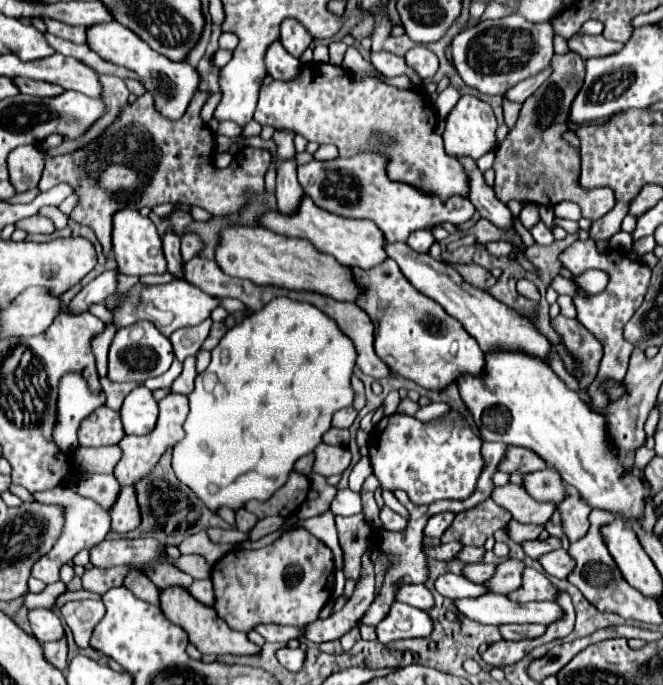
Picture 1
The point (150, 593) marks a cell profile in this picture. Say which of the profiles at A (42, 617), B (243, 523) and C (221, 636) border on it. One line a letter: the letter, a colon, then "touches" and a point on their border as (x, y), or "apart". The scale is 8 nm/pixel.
A: apart
B: apart
C: touches (158, 598)

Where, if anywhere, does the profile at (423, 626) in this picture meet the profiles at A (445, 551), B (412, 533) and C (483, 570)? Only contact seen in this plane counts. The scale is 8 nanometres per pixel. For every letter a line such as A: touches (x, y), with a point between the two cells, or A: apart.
A: apart
B: touches (386, 614)
C: apart

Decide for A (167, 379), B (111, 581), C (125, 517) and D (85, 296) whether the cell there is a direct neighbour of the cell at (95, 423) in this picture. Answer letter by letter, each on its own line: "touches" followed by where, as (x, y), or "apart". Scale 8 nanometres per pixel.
A: apart
B: apart
C: apart
D: apart

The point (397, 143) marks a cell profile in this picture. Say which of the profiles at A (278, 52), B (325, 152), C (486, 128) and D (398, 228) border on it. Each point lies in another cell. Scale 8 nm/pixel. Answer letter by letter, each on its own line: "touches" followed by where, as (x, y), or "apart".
A: touches (292, 80)
B: touches (332, 145)
C: touches (445, 151)
D: touches (402, 182)

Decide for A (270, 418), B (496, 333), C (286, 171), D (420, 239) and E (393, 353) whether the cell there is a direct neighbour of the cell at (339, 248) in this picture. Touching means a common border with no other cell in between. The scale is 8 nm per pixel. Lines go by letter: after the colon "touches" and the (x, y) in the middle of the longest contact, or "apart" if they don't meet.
A: apart
B: touches (384, 250)
C: touches (295, 209)
D: apart
E: touches (368, 268)

